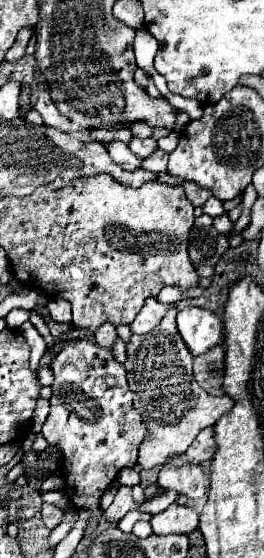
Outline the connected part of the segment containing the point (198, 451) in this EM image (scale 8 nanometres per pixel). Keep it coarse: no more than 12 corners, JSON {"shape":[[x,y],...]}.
{"shape":[[205,428],[195,438],[195,444],[183,454],[169,460],[209,462],[215,454],[213,428]]}

